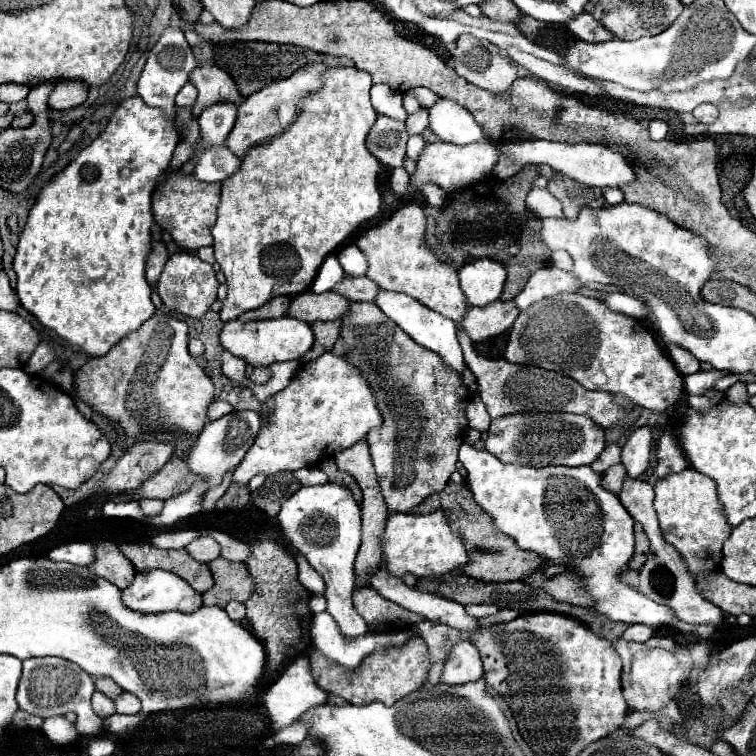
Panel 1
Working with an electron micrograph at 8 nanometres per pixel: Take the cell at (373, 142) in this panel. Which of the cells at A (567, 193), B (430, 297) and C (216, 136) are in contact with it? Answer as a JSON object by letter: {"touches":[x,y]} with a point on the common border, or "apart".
{"A":"apart","B":"apart","C":"apart"}

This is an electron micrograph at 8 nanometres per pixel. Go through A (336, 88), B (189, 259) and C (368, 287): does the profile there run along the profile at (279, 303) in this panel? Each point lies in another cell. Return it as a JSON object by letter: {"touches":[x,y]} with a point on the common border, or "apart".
{"A":{"touches":[264,304]},"B":"apart","C":"apart"}

